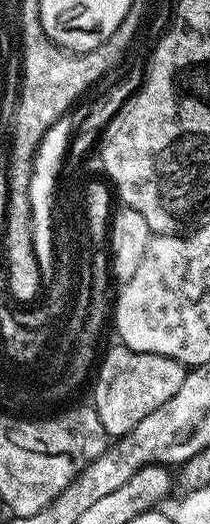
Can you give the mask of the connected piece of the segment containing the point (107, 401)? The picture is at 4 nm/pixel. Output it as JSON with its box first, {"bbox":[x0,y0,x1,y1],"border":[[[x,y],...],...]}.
{"bbox":[90,344,186,440],"border":[[[123,344],[115,345],[105,354],[103,351],[99,359],[98,369],[94,374],[96,387],[93,388],[90,399],[91,405],[98,412],[98,420],[102,420],[102,428],[106,428],[109,439],[112,440],[138,428],[138,423],[146,420],[150,412],[162,408],[162,404],[166,404],[166,400],[170,400],[170,396],[174,396],[174,392],[182,388],[186,373],[186,367],[173,358],[138,352]]]}

